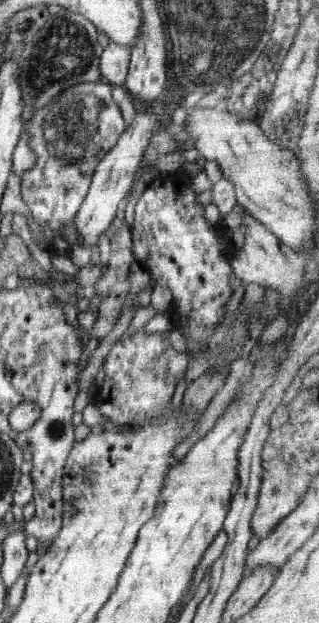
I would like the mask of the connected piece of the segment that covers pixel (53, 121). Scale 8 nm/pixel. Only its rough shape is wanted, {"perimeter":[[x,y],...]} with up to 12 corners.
{"perimeter":[[73,84],[28,123],[21,197],[41,232],[74,218],[127,129],[113,86]]}

